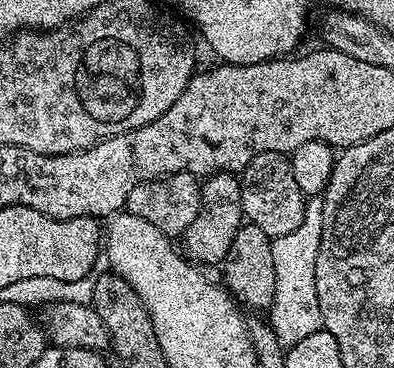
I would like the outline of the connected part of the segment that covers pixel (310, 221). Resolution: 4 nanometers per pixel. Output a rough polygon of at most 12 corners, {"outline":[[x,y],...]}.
{"outline":[[322,199],[271,241],[269,323],[284,349],[324,331],[315,285]]}

